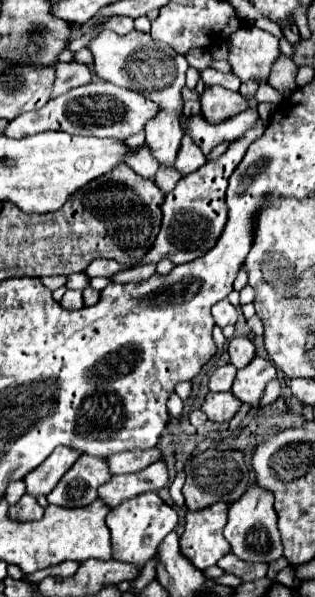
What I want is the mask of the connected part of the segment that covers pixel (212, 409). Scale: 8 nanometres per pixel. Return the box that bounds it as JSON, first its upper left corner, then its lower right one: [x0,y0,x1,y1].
[201,391,243,423]

